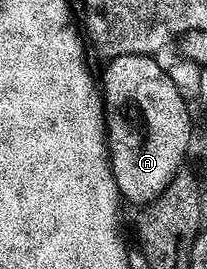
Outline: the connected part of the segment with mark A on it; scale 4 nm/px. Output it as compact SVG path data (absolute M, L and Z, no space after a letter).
M125 54L124 56L112 56L106 61L107 69L103 72L103 80L101 76L101 95L103 98L103 123L107 126L107 151L113 170L113 178L119 187L119 195L124 201L127 200L134 206L142 206L151 204L162 194L169 186L169 182L173 182L173 178L184 167L183 159L187 156L187 147L191 144L191 112L188 101L181 98L181 94L177 94L177 88L173 86L172 79L169 78L166 67L161 63L158 64L155 56L142 56L141 54Z

